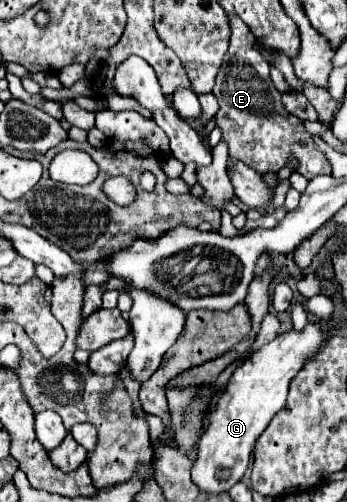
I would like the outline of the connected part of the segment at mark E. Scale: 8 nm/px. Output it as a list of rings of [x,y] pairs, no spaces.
[[[228,17],[230,21],[230,47],[228,47],[228,53],[224,57],[224,63],[216,75],[216,85],[214,85],[214,95],[218,97],[220,101],[220,109],[216,113],[216,125],[224,131],[224,141],[228,143],[228,149],[230,149],[230,159],[228,159],[228,165],[232,161],[242,161],[246,163],[248,167],[252,167],[254,171],[258,173],[266,173],[266,171],[278,171],[286,161],[288,157],[296,157],[298,159],[298,173],[302,173],[306,179],[312,179],[316,175],[328,175],[330,173],[330,163],[326,161],[324,153],[320,153],[312,139],[310,139],[310,133],[306,133],[306,129],[302,127],[302,123],[298,121],[298,117],[290,115],[284,107],[282,107],[282,93],[274,87],[272,79],[270,79],[270,65],[268,61],[262,57],[262,53],[256,49],[256,39],[254,39],[254,33],[250,31],[250,27],[240,19],[240,17]]]

